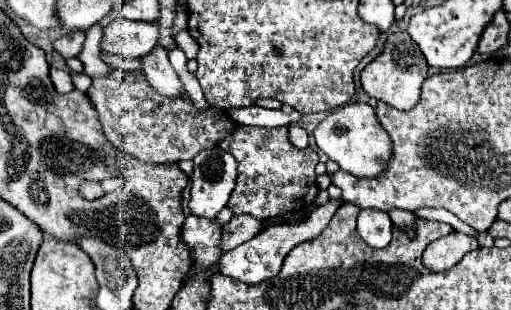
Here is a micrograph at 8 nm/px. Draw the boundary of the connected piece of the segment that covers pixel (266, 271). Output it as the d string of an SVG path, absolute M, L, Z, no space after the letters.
M342 198L338 200L328 200L328 204L324 206L318 206L314 208L304 222L300 224L276 224L276 226L268 226L264 230L260 230L252 240L248 240L246 244L240 244L238 248L230 250L230 252L224 252L222 258L220 258L220 274L224 276L230 276L234 280L240 280L240 282L246 282L250 286L254 284L260 284L264 280L270 280L274 278L280 268L282 268L282 262L286 258L286 254L294 248L294 244L300 244L304 240L310 240L314 236L318 236L330 222L330 218L334 216L336 208L342 206Z

